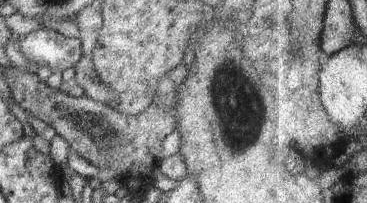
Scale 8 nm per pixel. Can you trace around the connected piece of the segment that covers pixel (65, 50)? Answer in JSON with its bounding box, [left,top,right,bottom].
[17,28,84,73]

